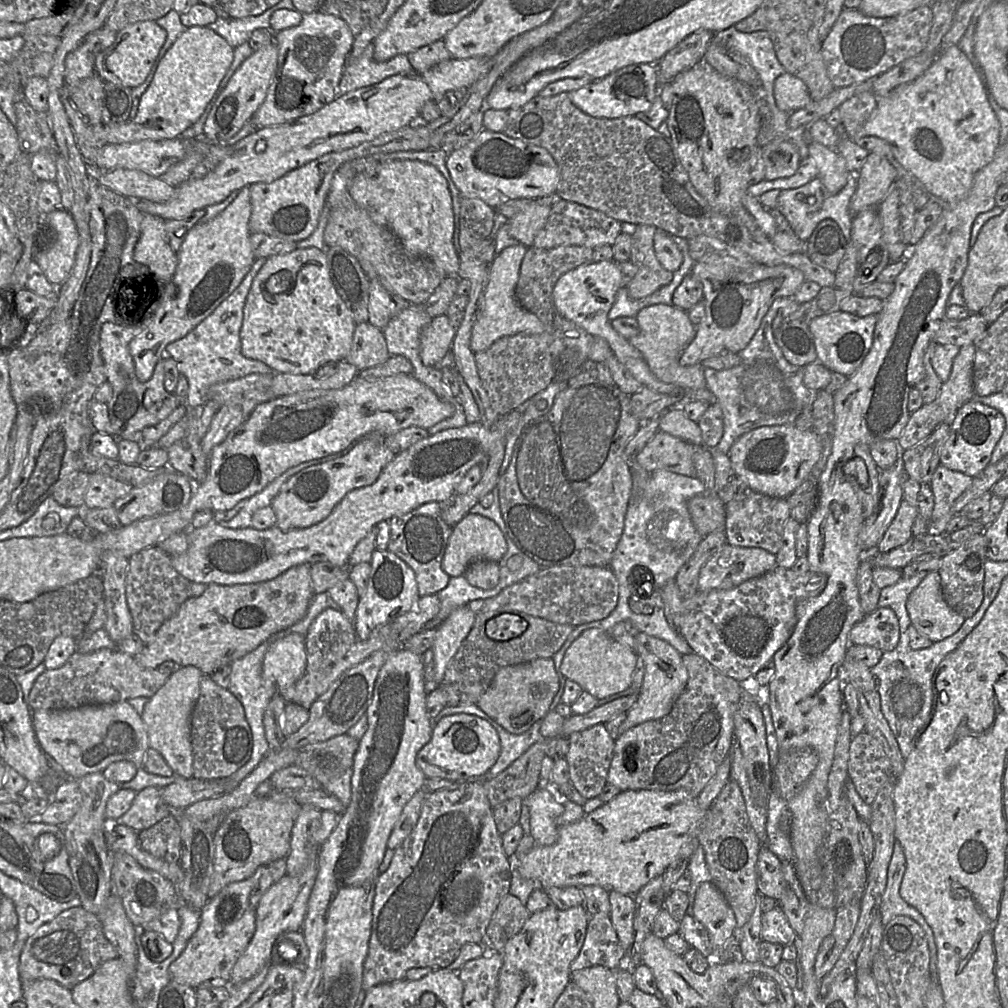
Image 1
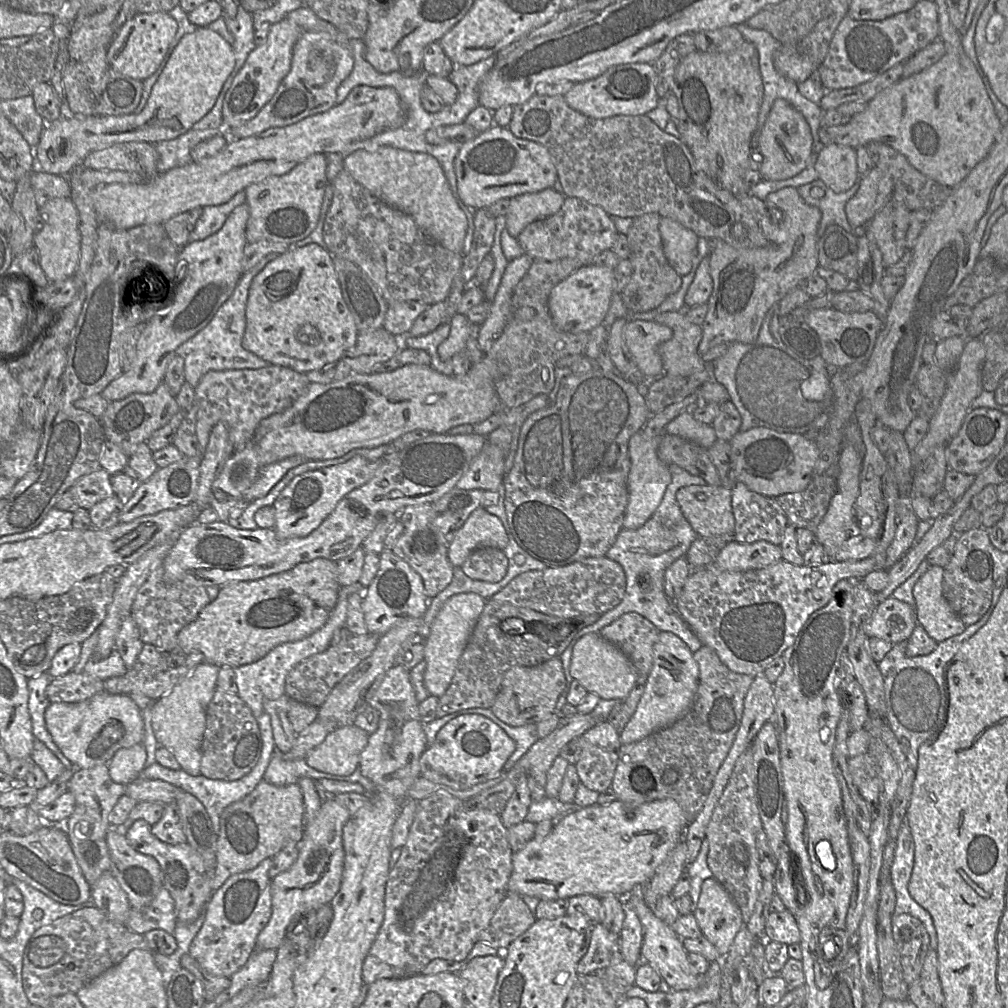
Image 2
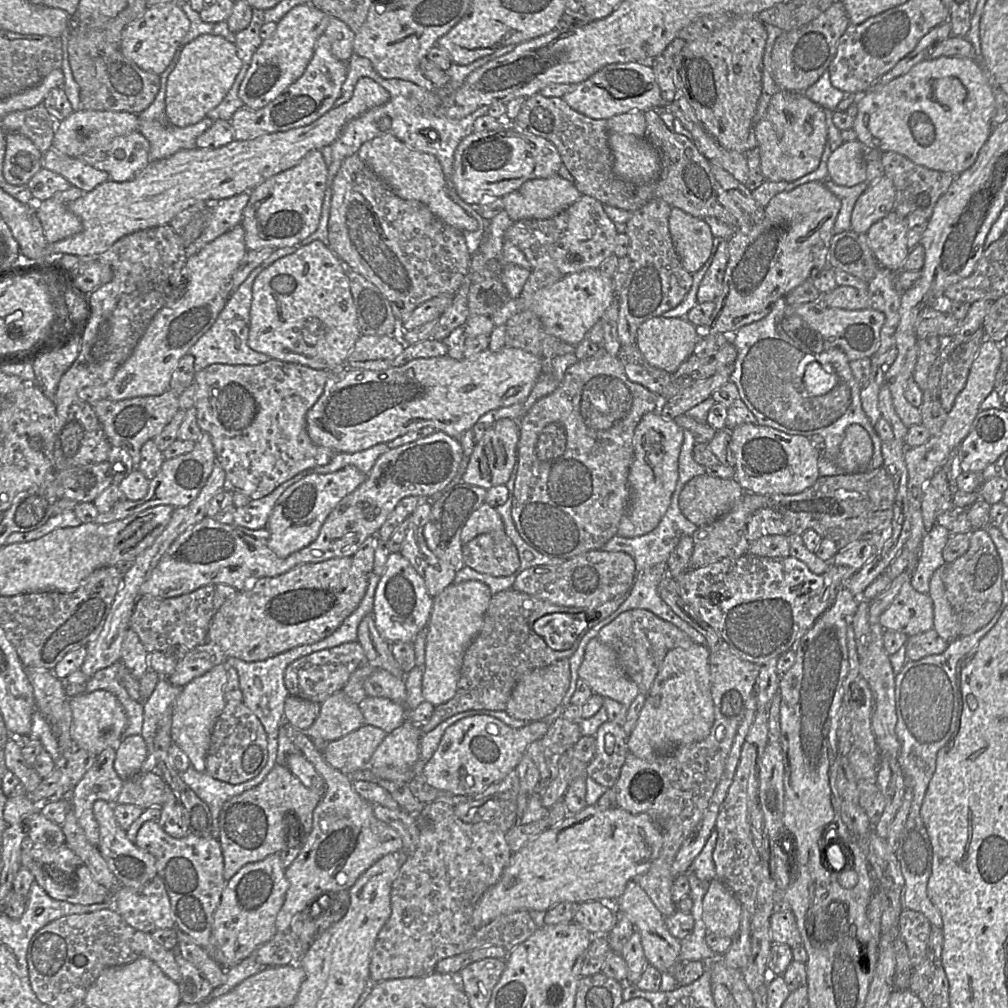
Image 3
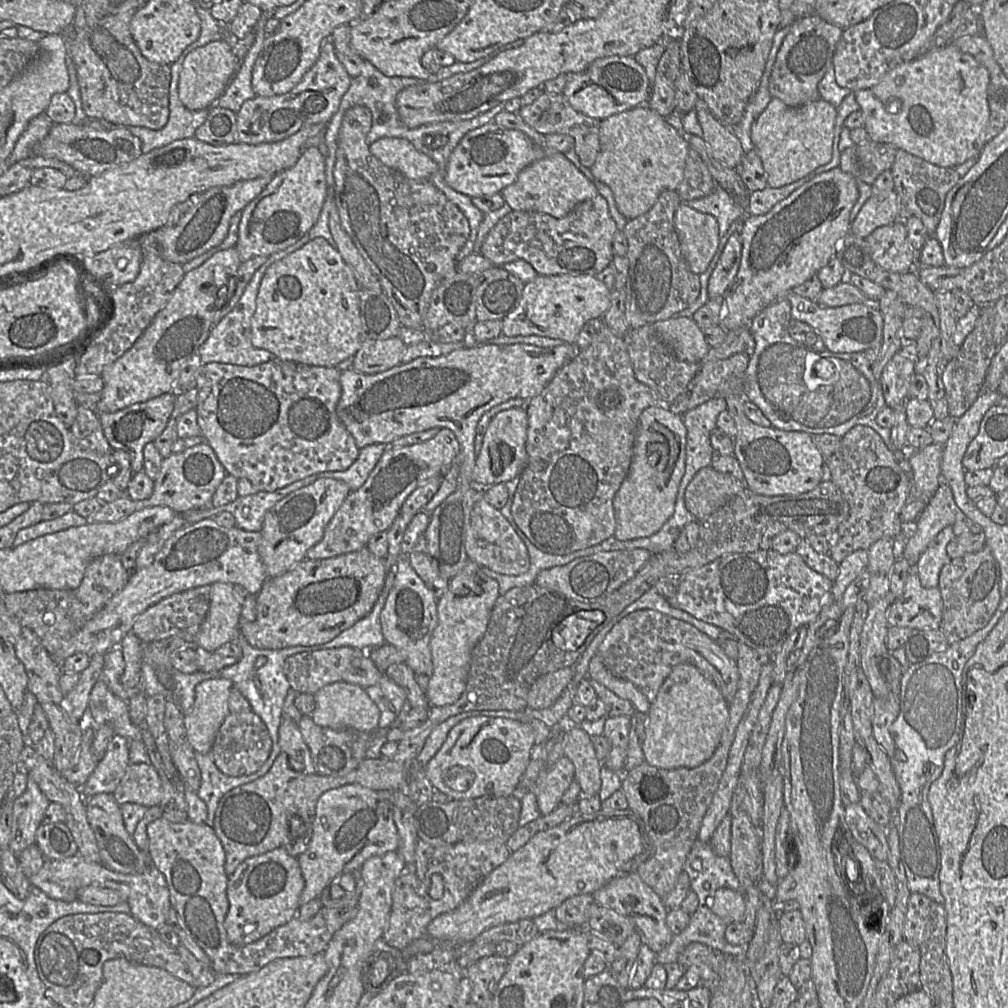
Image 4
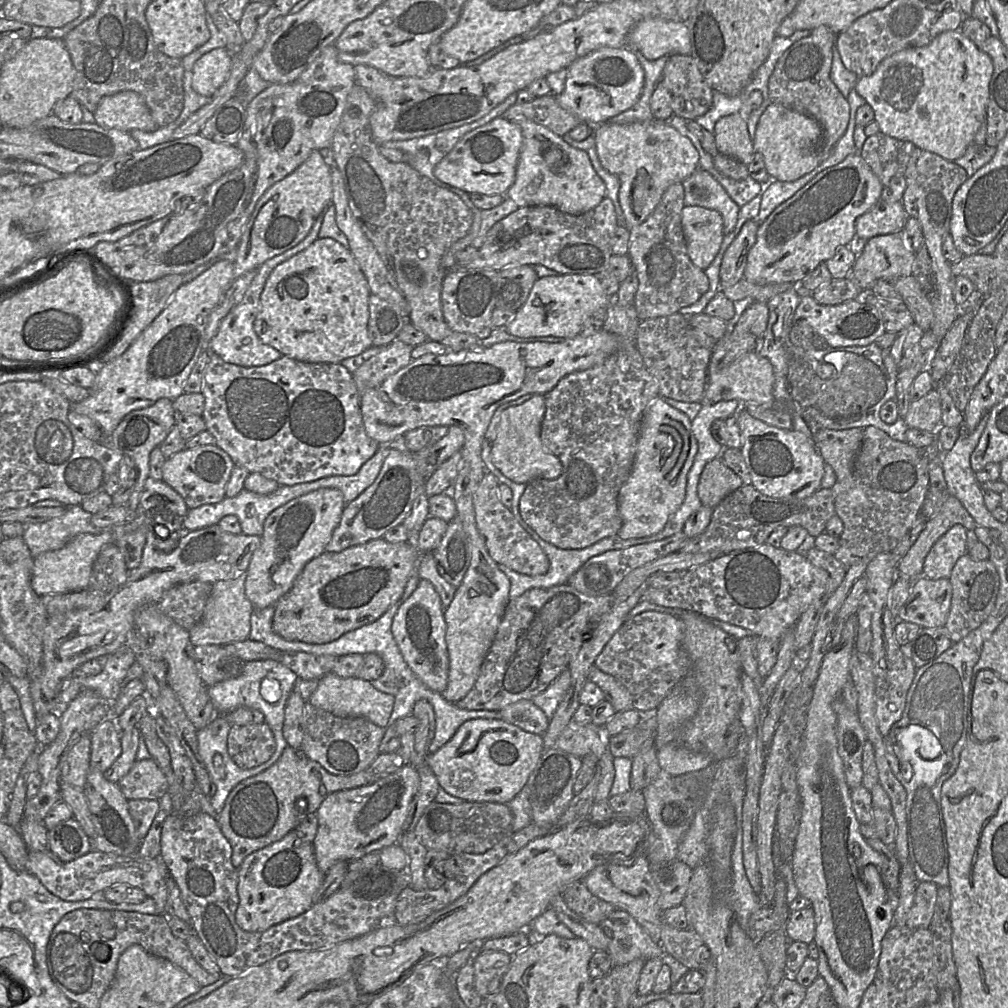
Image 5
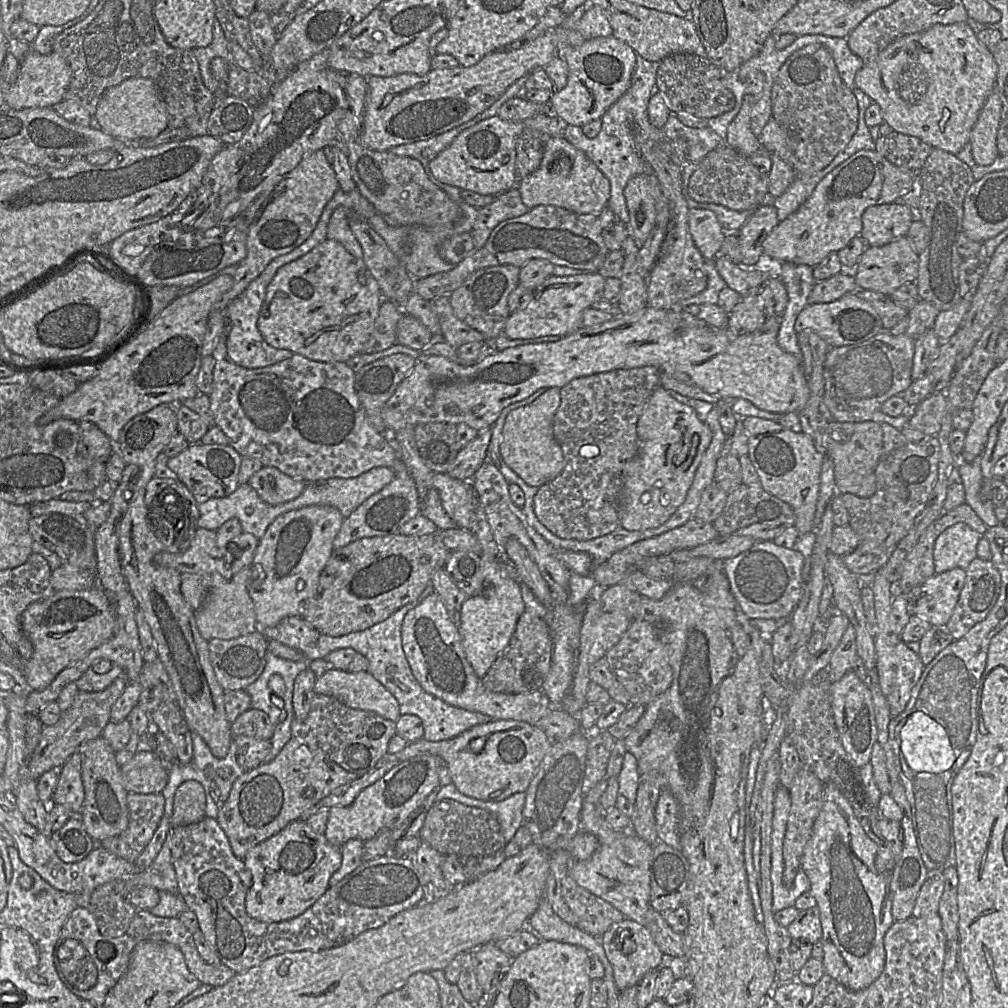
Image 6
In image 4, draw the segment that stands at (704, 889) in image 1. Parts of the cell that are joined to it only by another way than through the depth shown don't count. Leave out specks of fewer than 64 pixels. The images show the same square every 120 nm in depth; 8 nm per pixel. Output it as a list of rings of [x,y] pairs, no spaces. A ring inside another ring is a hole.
[[[719,888],[713,897],[707,898],[708,907],[727,923],[743,922],[745,915],[745,897],[729,888]]]

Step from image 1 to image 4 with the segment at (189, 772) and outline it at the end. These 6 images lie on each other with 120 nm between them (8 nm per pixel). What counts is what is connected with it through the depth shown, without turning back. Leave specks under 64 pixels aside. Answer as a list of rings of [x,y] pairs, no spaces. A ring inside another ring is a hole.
[[[212,678],[195,688],[192,709],[185,715],[188,740],[195,753],[211,751],[217,733],[229,715],[229,697],[233,682],[227,678]]]

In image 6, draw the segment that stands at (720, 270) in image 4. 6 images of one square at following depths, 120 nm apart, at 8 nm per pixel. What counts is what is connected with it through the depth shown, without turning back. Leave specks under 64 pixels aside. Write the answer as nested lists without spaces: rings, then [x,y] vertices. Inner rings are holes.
[[[773,204],[758,207],[738,233],[742,255],[739,267],[756,267],[763,255],[763,242],[778,225],[777,209]]]

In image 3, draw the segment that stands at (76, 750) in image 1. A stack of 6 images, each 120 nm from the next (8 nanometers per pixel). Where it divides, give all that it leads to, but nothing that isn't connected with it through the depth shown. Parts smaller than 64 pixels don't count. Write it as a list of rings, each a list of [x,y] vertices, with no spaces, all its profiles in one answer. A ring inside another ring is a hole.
[[[96,690],[69,699],[72,711],[71,737],[75,748],[98,756],[104,749],[117,746],[123,738],[127,716],[119,700],[110,692]]]

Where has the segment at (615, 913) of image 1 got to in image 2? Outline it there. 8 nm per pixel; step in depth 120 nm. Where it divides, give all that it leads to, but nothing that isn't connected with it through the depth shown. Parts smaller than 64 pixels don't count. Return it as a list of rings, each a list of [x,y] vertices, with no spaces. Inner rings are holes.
[[[623,899],[625,919],[619,934],[622,960],[631,966],[641,963],[641,946],[643,942],[643,927],[633,907]]]

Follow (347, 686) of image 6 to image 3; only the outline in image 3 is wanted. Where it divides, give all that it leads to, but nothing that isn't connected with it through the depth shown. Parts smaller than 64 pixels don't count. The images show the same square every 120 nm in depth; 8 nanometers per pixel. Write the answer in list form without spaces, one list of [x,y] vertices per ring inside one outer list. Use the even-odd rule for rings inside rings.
[[[341,690],[321,703],[319,716],[305,730],[313,741],[332,742],[364,725],[359,705],[354,704]]]

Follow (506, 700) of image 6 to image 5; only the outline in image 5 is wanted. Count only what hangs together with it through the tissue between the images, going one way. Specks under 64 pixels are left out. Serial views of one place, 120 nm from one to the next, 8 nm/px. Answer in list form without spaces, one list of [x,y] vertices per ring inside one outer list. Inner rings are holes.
[[[421,579],[414,592],[398,608],[391,626],[393,637],[409,668],[423,684],[440,694],[447,687],[449,672],[444,610],[433,585]],[[520,700],[500,710],[500,719],[520,729],[543,736],[550,720],[531,700]]]

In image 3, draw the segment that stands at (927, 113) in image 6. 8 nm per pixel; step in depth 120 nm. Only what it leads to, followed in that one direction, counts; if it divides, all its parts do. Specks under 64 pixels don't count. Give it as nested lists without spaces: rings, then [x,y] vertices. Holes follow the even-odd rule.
[[[966,57],[926,58],[887,84],[858,96],[852,129],[866,149],[896,152],[915,164],[958,176],[976,161],[993,130],[995,98],[986,71],[975,59]]]

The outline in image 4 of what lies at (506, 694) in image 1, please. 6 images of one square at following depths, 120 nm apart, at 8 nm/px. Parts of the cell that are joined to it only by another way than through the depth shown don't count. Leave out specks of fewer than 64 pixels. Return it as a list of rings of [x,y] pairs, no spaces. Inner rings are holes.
[[[566,667],[539,677],[528,694],[527,706],[542,710],[554,705],[572,681],[573,675],[573,668]]]

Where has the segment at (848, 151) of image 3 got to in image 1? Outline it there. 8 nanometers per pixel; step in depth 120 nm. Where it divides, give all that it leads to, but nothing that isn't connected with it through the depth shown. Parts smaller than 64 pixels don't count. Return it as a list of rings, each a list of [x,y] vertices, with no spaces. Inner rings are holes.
[[[816,142],[808,144],[808,153],[816,163],[818,178],[831,194],[838,194],[851,174],[846,168],[845,159],[835,149]]]

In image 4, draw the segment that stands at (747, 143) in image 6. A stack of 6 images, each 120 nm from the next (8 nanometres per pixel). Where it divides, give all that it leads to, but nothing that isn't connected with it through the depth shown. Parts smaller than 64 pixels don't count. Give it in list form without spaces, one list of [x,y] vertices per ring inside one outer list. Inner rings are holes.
[[[700,99],[694,110],[702,127],[702,138],[710,147],[715,159],[730,169],[739,168],[746,153],[732,128],[723,126],[712,115],[707,104]]]

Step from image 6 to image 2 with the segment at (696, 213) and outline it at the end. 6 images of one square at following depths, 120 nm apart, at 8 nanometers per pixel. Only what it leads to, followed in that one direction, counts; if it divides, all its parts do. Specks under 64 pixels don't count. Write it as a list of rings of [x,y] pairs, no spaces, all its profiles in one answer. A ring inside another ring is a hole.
[[[669,217],[661,218],[659,231],[664,254],[670,265],[680,276],[688,274],[697,255],[698,235]]]

